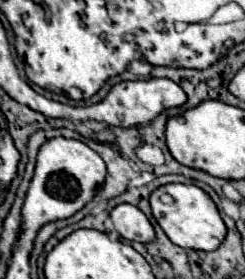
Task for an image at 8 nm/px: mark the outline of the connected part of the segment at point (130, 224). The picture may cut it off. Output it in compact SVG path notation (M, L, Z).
M119 204L111 212L111 220L115 230L119 232L121 238L125 240L137 240L137 242L153 242L155 240L155 230L147 216L131 206L131 204Z

